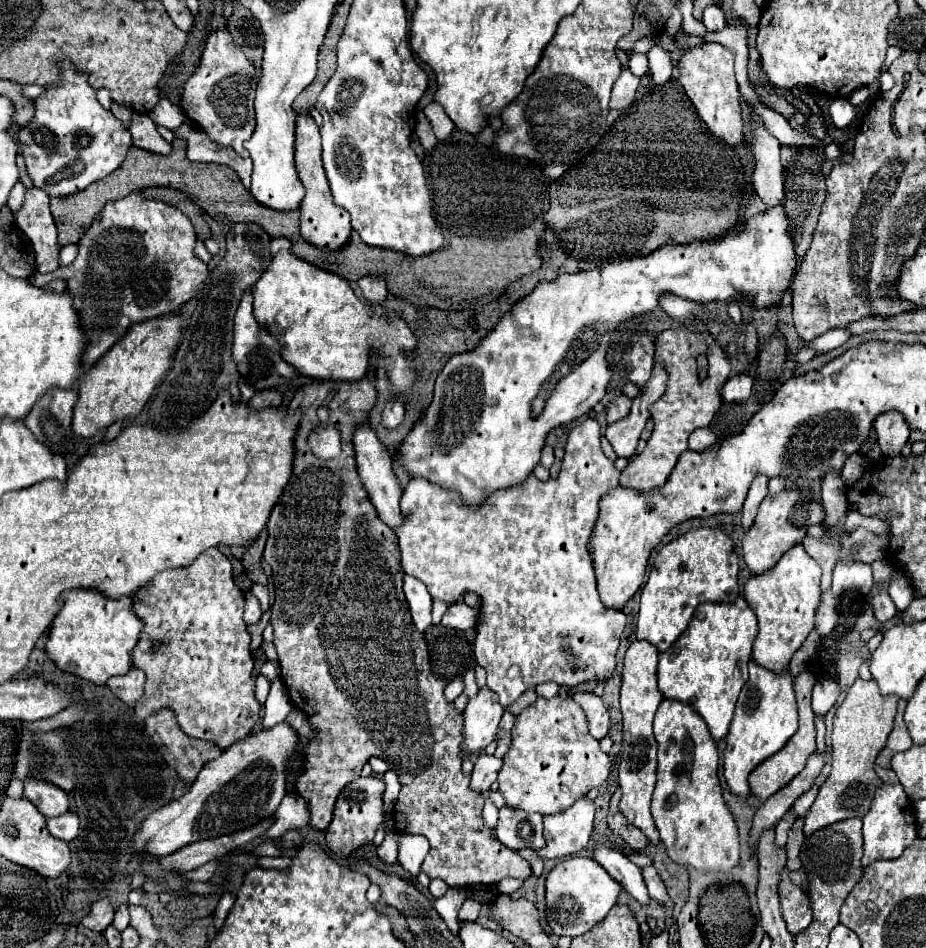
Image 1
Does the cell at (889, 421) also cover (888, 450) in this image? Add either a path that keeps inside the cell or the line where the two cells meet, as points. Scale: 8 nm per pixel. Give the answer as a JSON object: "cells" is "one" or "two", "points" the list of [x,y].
{"cells":"one","points":[[884,431]]}

